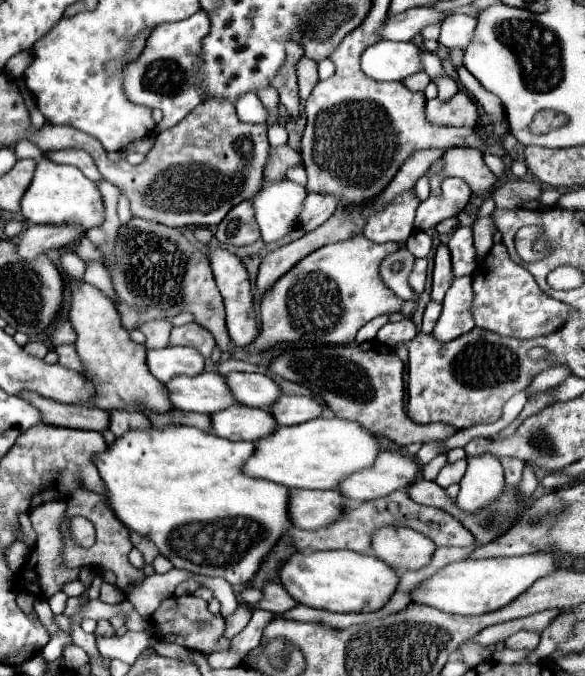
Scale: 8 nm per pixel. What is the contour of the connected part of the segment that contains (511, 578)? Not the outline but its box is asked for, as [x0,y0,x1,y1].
[411,551,557,615]

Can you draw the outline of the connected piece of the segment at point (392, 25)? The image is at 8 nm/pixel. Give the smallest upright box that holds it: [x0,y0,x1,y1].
[381,7,447,41]

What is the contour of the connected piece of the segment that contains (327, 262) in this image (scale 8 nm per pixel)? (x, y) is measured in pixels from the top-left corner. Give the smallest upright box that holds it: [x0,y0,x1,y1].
[245,235,403,353]

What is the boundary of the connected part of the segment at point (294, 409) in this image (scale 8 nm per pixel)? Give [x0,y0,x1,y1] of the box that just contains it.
[269,395,323,425]

